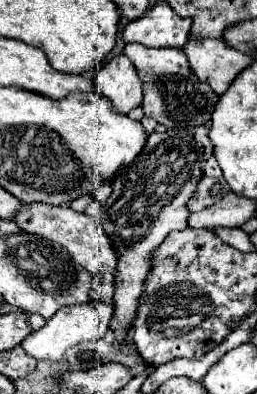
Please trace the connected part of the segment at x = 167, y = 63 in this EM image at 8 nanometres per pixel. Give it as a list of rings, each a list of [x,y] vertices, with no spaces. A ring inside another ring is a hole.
[[[125,46],[123,54],[135,64],[143,82],[145,116],[165,124],[167,128],[205,126],[211,122],[219,96],[205,82],[199,82],[199,78],[193,76],[183,50],[143,50],[143,46]]]

